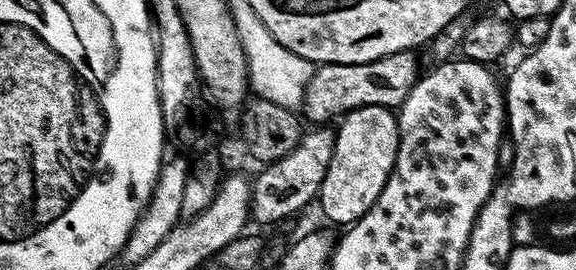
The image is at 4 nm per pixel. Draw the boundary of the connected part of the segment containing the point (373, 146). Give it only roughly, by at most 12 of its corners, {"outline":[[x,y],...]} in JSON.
{"outline":[[395,110],[341,118],[316,198],[349,227],[396,163]]}

